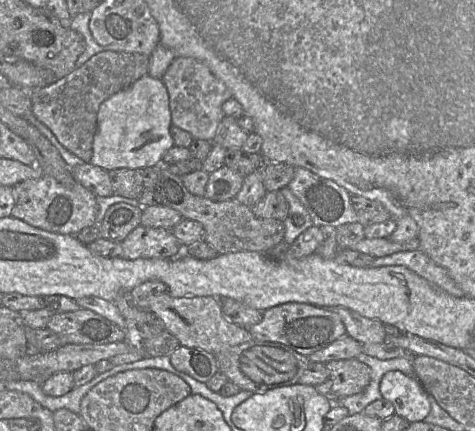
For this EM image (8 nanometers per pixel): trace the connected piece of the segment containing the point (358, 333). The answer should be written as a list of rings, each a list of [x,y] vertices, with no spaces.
[[[344,307],[326,308],[337,313],[345,325],[347,335],[360,344],[383,343],[386,337],[385,325],[378,320],[369,319]]]

